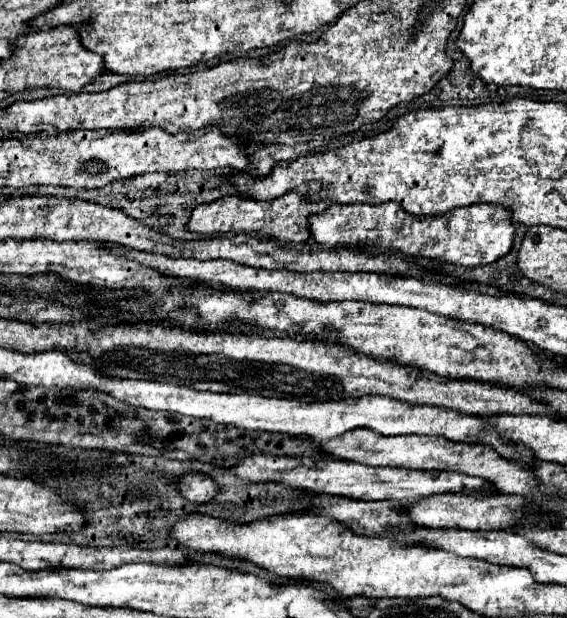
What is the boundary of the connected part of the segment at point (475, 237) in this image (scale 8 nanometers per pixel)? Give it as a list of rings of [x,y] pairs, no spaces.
[[[394,201],[380,205],[340,205],[332,203],[320,215],[312,215],[310,219],[312,237],[324,247],[352,245],[364,247],[370,251],[402,251],[408,257],[426,257],[450,261],[462,267],[488,265],[496,259],[504,257],[512,245],[516,227],[508,215],[508,209],[496,205],[470,205],[454,209],[452,213],[434,215],[434,217],[414,217],[402,211],[402,207]]]

